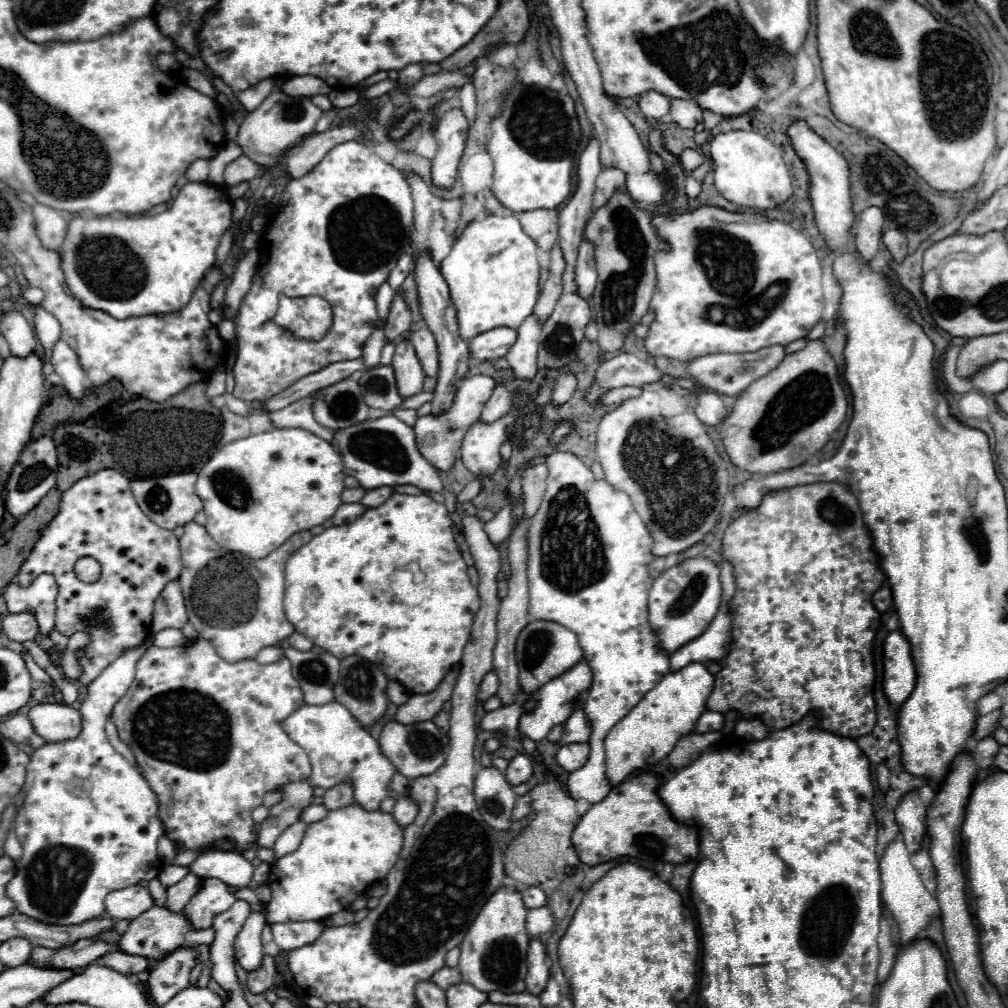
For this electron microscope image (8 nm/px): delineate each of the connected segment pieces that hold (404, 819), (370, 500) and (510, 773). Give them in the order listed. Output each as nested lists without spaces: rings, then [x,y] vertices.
[[[402,795],[402,797],[398,797],[392,815],[400,827],[408,827],[414,821],[414,817],[418,815],[418,805],[410,795]]]
[[[388,487],[366,491],[366,495],[362,497],[360,503],[362,503],[364,507],[378,507],[378,505],[382,505],[382,503],[392,495],[392,491],[394,491],[394,489],[388,489]]]
[[[520,753],[520,755],[516,755],[512,761],[510,761],[510,765],[508,765],[508,769],[506,769],[506,781],[510,783],[510,785],[520,785],[520,783],[526,783],[530,777],[532,777],[532,761],[530,761],[530,757],[528,755],[524,755],[524,753]]]

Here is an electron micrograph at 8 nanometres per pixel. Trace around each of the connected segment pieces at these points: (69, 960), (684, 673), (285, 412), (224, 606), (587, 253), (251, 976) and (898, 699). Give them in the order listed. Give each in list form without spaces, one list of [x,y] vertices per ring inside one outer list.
[[[94,937],[88,941],[78,941],[72,949],[60,949],[60,953],[48,953],[48,949],[34,949],[30,963],[36,965],[54,965],[60,969],[84,969],[90,963],[104,957],[112,951],[112,945]]]
[[[692,663],[676,673],[668,673],[662,681],[648,691],[642,701],[622,719],[604,739],[606,749],[606,777],[610,785],[620,785],[628,775],[644,769],[648,765],[656,765],[664,761],[680,737],[688,735],[698,717],[706,709],[706,699],[712,693],[714,677],[704,667],[704,663]]]
[[[304,397],[300,401],[294,401],[288,407],[270,413],[270,419],[276,427],[300,427],[326,441],[332,441],[334,433],[316,423],[316,419],[312,415],[312,401],[314,401],[314,397]]]
[[[186,523],[186,525],[184,525],[184,535],[182,535],[182,539],[180,539],[180,551],[182,551],[182,565],[184,565],[182,573],[188,573],[190,591],[184,591],[184,585],[182,585],[182,583],[180,583],[180,587],[182,587],[184,599],[186,599],[186,611],[188,611],[188,615],[190,615],[192,627],[198,631],[200,637],[204,637],[206,641],[210,641],[210,643],[216,647],[216,651],[218,651],[220,657],[224,657],[224,659],[230,661],[230,663],[242,661],[242,659],[254,659],[254,655],[256,655],[260,649],[270,647],[270,645],[278,645],[278,643],[282,643],[284,639],[288,639],[288,637],[294,633],[294,625],[284,617],[284,609],[282,609],[282,597],[284,597],[284,565],[286,565],[288,557],[290,557],[296,549],[300,549],[300,545],[306,545],[310,539],[312,539],[312,533],[310,533],[310,531],[300,531],[300,533],[292,535],[292,537],[290,537],[284,545],[280,545],[276,551],[272,551],[268,557],[264,557],[264,559],[260,559],[260,561],[252,561],[252,559],[242,557],[242,555],[238,555],[238,559],[236,559],[234,553],[222,549],[222,547],[208,535],[208,531],[206,531],[202,525],[198,525],[198,523]]]
[[[584,239],[578,253],[578,265],[576,265],[576,283],[582,297],[590,297],[594,293],[598,273],[596,273],[596,259],[594,259],[594,243]]]
[[[264,955],[262,965],[248,973],[248,989],[252,993],[264,993],[276,983],[276,977],[278,977],[278,973],[276,973],[274,959],[270,955]]]
[[[892,631],[884,643],[884,693],[894,707],[900,707],[916,685],[912,649],[904,633]]]

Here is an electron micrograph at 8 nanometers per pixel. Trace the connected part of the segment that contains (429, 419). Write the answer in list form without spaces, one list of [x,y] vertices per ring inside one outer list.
[[[472,375],[472,377],[466,377],[464,381],[460,381],[458,385],[458,395],[454,399],[454,405],[442,413],[442,415],[426,415],[426,417],[420,417],[414,425],[414,431],[418,433],[416,437],[416,443],[418,443],[418,449],[420,453],[440,471],[448,471],[454,461],[456,461],[456,455],[458,455],[458,449],[460,449],[460,443],[462,443],[462,437],[464,433],[470,429],[472,423],[478,421],[480,413],[482,413],[482,407],[484,403],[492,397],[494,393],[494,387],[498,383],[488,377],[488,375]]]

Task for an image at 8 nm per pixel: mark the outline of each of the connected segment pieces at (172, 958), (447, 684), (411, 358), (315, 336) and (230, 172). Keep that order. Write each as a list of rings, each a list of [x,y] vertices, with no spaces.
[[[178,949],[158,961],[148,979],[148,993],[152,1001],[162,1007],[176,993],[186,989],[190,985],[190,971],[194,965],[194,949]]]
[[[460,665],[452,667],[450,673],[444,677],[444,681],[432,693],[412,695],[404,705],[398,707],[394,721],[402,725],[412,725],[418,721],[432,719],[442,709],[442,705],[452,697],[452,689],[456,685],[458,673],[460,673]]]
[[[402,339],[396,343],[392,367],[394,367],[396,383],[398,383],[402,397],[410,397],[410,395],[416,395],[422,391],[424,371],[420,367],[416,351],[408,339]]]
[[[280,297],[280,309],[278,309],[274,321],[276,321],[276,325],[290,331],[298,339],[320,341],[328,333],[328,329],[332,327],[332,307],[322,297],[298,297],[298,299]]]
[[[242,155],[242,157],[238,157],[236,161],[232,161],[232,163],[224,169],[224,183],[230,185],[230,187],[234,187],[234,185],[238,185],[240,181],[250,181],[250,179],[254,179],[258,173],[260,173],[260,167],[258,167],[252,159],[248,159],[246,155]]]

